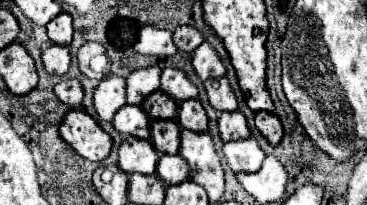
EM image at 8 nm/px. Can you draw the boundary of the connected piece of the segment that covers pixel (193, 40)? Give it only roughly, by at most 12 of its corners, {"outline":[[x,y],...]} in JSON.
{"outline":[[193,25],[175,29],[181,51],[195,51],[205,41]]}

